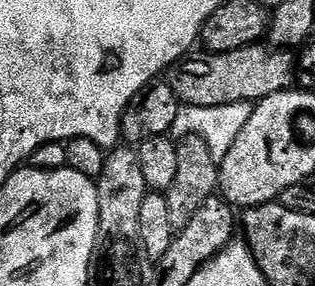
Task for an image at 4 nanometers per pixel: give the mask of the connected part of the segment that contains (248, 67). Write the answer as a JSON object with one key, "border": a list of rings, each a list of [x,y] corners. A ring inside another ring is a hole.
{"border":[[[264,45],[234,49],[221,55],[200,53],[197,59],[192,58],[185,57],[179,63],[173,63],[166,72],[170,89],[174,89],[186,107],[255,104],[274,93],[289,90],[293,86],[292,74],[298,71],[298,63],[291,50],[269,49]]]}

